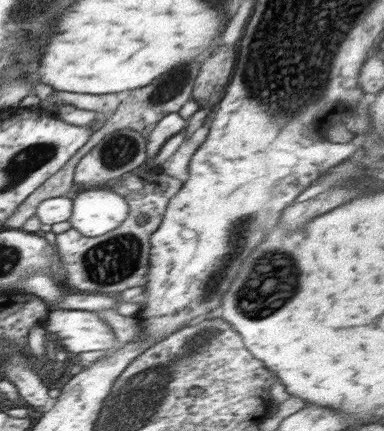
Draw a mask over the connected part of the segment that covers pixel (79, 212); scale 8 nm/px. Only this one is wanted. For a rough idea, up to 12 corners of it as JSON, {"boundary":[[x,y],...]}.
{"boundary":[[109,187],[82,189],[71,226],[88,239],[120,227],[131,210]]}

